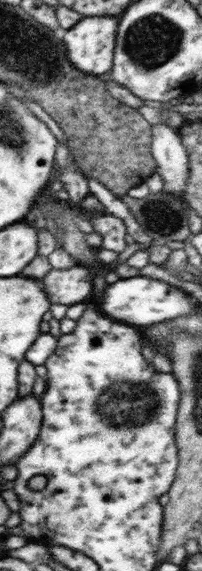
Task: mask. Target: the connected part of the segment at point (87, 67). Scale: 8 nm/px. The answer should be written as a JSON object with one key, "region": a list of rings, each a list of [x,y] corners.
{"region":[[[82,17],[61,34],[67,58],[85,74],[105,75],[111,68],[116,28],[115,17]]]}

